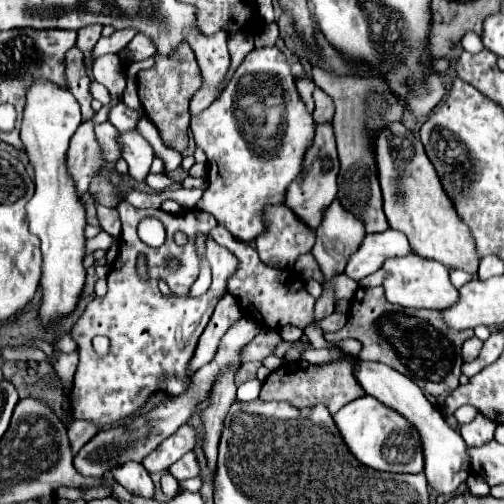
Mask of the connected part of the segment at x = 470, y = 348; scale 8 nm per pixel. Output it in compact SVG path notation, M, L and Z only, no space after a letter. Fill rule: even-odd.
M472 337L468 341L464 341L462 345L462 361L474 361L480 353L480 347L482 347L482 341L478 337Z

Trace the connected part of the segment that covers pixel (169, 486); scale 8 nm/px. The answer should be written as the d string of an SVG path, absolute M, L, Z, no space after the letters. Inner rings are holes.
M166 473L164 477L162 477L162 493L168 497L168 499L172 499L180 489L178 489L178 481L170 475L170 473Z

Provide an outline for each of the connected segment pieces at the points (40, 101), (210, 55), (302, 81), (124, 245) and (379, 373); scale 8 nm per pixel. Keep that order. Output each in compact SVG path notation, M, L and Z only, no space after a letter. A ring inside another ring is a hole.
M36 81L28 89L20 139L34 167L36 193L28 201L26 211L30 221L30 233L38 235L42 241L44 263L42 263L42 279L40 279L40 285L42 285L40 319L44 323L48 323L54 317L72 313L86 279L86 271L82 267L84 225L86 225L84 205L80 203L76 195L76 187L66 171L68 141L80 123L82 123L80 103L66 89L50 81Z
M192 29L192 33L188 33L188 43L198 55L198 65L202 71L202 87L190 101L190 115L198 115L216 101L218 91L230 69L230 53L226 47L228 35L214 33L212 37L208 37Z
M304 75L296 81L296 85L298 85L298 91L300 91L300 97L308 105L308 111L314 111L314 99L312 99L312 93L314 93L314 87L316 87L314 81L308 75Z
M120 201L118 213L122 221L122 233L118 239L120 251L108 273L108 293L104 297L94 297L72 327L72 337L78 343L80 351L80 363L74 375L72 391L68 395L70 413L74 419L92 421L100 427L124 421L140 407L144 407L150 395L156 391L178 397L192 383L194 373L190 371L190 357L194 355L199 337L206 328L218 299L226 293L226 279L236 271L238 265L236 257L212 241L208 235L216 225L216 219L210 213L188 209L188 213L172 215L162 209L136 209L126 201ZM144 217L156 217L164 223L166 243L162 247L148 247L140 241L136 227ZM176 231L184 231L188 235L188 243L184 247L178 247L174 243L172 237ZM196 233L206 235L206 259L212 269L212 285L206 295L190 299L186 297L188 289L200 271L200 259L196 255ZM140 253L146 253L148 259L150 279L146 283L138 279L134 267ZM166 255L176 255L180 259L182 265L176 273L164 267ZM160 279L166 281L168 287L178 295L176 299L166 299L160 293ZM96 335L106 335L110 339L110 351L104 357L100 357L92 347L92 337Z
M356 359L356 379L368 395L380 399L386 407L392 407L396 413L400 413L406 421L410 421L418 429L422 449L424 449L424 473L426 473L428 485L432 487L432 491L436 491L436 495L446 495L446 497L452 495L458 489L458 485L464 483L470 475L466 443L460 437L460 433L456 433L456 429L452 429L444 421L440 409L436 409L424 397L420 387L410 377L404 377L396 369L392 369L384 363Z

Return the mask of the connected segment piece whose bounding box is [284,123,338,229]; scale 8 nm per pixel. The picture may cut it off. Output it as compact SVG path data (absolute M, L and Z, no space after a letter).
M318 123L316 125L316 135L312 145L308 147L306 155L304 155L304 165L302 171L298 173L296 181L292 181L292 185L288 185L286 189L286 205L302 217L302 221L312 229L316 229L320 225L322 219L322 211L326 205L330 205L336 197L336 177L338 177L338 153L336 153L336 141L334 141L334 131L330 123Z

